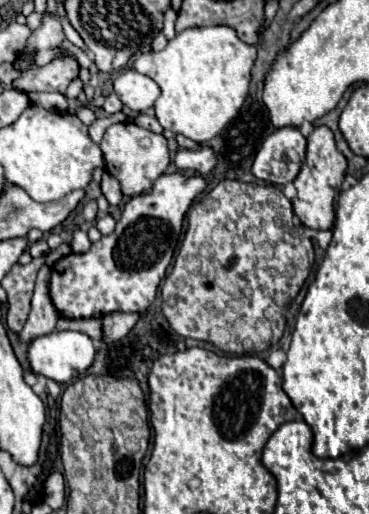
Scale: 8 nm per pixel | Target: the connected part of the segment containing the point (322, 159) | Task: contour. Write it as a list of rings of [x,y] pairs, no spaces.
[[[318,126],[314,132],[308,136],[308,150],[306,150],[306,160],[302,164],[300,174],[294,180],[294,186],[298,190],[296,198],[292,200],[294,212],[300,218],[300,222],[308,228],[314,230],[328,230],[334,224],[334,200],[340,192],[340,186],[346,176],[346,158],[336,150],[334,144],[334,134],[328,126]]]

